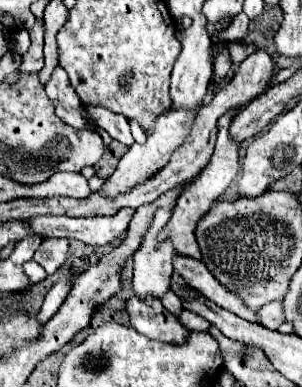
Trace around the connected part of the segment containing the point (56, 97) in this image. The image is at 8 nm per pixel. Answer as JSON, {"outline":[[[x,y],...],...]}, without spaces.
{"outline":[[[61,67],[55,69],[55,73],[53,73],[51,81],[47,83],[45,91],[47,91],[47,97],[51,99],[51,103],[55,105],[55,113],[57,113],[67,125],[71,125],[71,127],[75,127],[75,129],[93,129],[93,131],[99,131],[99,135],[103,137],[105,143],[111,141],[111,137],[107,137],[107,133],[103,133],[101,129],[97,129],[97,127],[93,127],[93,125],[87,123],[87,119],[85,119],[85,109],[81,107],[83,103],[81,103],[81,99],[77,97],[77,93],[71,89],[71,83],[69,83],[69,79],[67,79],[67,73],[65,73]]]}

